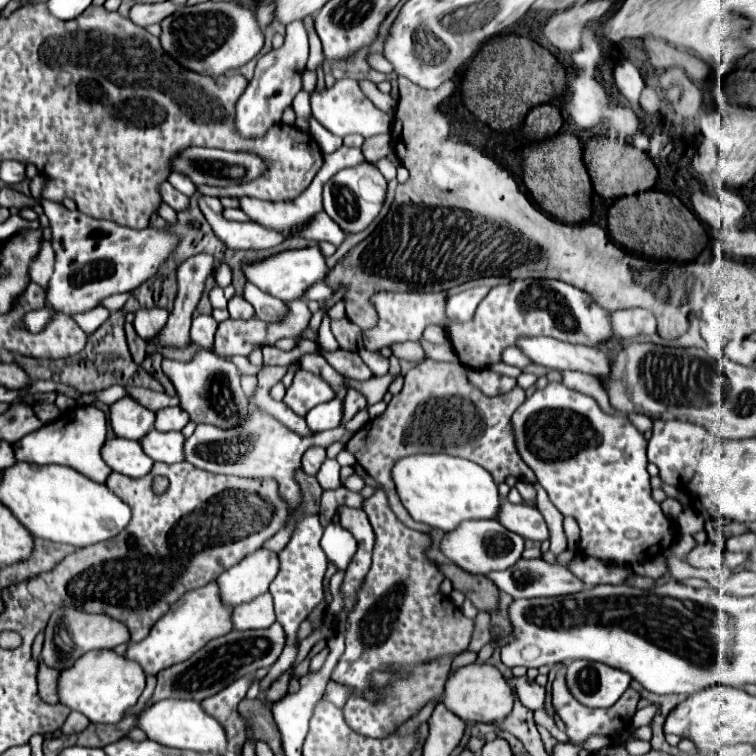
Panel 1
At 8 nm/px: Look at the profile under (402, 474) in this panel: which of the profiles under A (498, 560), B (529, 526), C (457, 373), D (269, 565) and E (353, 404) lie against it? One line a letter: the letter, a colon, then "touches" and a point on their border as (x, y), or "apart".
A: touches (469, 519)
B: touches (498, 508)
C: touches (432, 452)
D: apart
E: apart

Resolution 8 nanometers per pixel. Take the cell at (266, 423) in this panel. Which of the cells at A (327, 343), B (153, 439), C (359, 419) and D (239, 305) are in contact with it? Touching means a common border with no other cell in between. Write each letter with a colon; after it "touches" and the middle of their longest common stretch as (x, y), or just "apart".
A: apart
B: touches (183, 450)
C: touches (346, 429)
D: apart

